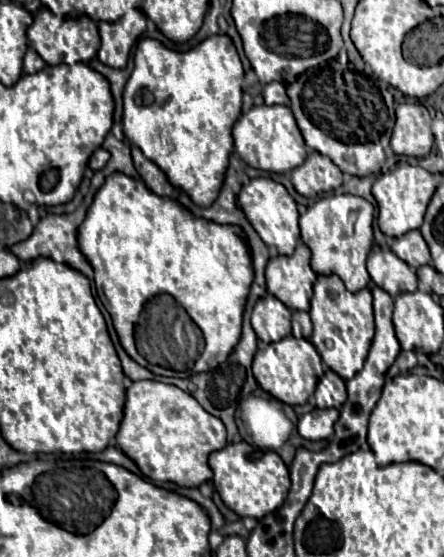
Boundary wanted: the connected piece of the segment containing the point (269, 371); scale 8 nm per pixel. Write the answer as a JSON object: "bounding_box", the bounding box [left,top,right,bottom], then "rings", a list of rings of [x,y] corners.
{"bounding_box":[254,337,322,405],"rings":[[[284,337],[278,343],[270,343],[266,349],[258,349],[254,355],[254,377],[258,385],[278,401],[286,405],[304,405],[310,395],[316,389],[318,375],[312,367],[312,363],[322,363],[316,347],[308,339],[296,339],[296,337]]]}

